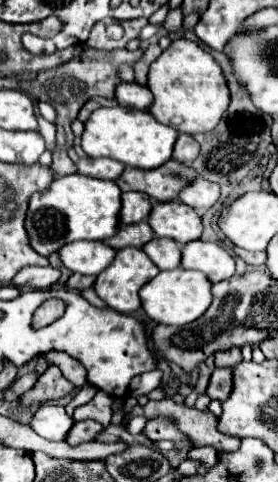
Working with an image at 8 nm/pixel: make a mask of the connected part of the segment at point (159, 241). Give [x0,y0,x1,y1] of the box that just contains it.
[142,238,180,270]

